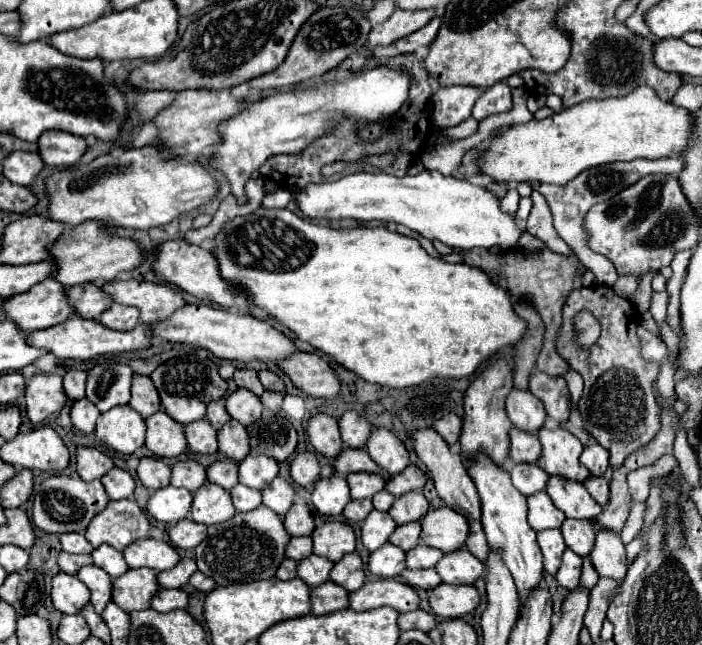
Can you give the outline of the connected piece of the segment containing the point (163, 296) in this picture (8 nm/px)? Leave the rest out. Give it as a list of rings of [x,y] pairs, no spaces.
[[[135,279],[111,281],[105,285],[105,291],[113,297],[115,303],[137,307],[141,311],[141,323],[145,325],[151,325],[155,321],[165,321],[167,317],[171,317],[171,313],[175,313],[175,309],[181,309],[183,305],[187,305],[185,299],[179,295],[179,291],[163,283],[149,283],[149,281],[135,281]]]

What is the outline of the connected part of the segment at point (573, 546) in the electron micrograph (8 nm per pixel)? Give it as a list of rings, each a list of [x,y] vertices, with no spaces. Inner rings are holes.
[[[565,519],[561,525],[563,539],[571,551],[575,551],[579,557],[587,557],[595,545],[595,525],[591,521],[575,521]]]

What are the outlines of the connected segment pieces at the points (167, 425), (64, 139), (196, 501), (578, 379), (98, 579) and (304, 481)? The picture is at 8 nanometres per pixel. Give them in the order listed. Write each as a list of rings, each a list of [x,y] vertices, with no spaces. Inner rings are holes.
[[[157,411],[155,415],[145,419],[147,437],[145,447],[157,457],[177,457],[187,449],[187,441],[183,435],[183,425],[171,419],[165,411]]]
[[[47,131],[39,137],[37,143],[41,159],[51,167],[75,165],[87,151],[87,143],[83,137],[65,131]]]
[[[207,481],[207,485],[199,487],[193,493],[193,505],[191,505],[191,519],[197,523],[213,525],[213,523],[223,523],[231,515],[235,515],[233,503],[229,493]]]
[[[567,369],[565,371],[565,381],[567,381],[567,385],[569,385],[569,391],[571,391],[571,401],[573,401],[573,411],[577,409],[577,401],[579,401],[579,397],[581,397],[581,391],[583,391],[583,377],[575,371],[575,369]]]
[[[87,565],[87,567],[79,569],[77,577],[89,587],[91,605],[95,607],[95,613],[101,615],[105,605],[111,601],[111,577],[95,565]]]
[[[309,451],[297,453],[297,457],[291,463],[291,479],[301,487],[307,487],[307,485],[315,483],[319,479],[317,457]]]

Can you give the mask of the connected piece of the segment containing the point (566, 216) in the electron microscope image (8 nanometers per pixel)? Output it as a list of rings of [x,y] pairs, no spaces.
[[[667,157],[667,159],[657,159],[657,161],[635,159],[635,161],[629,161],[629,163],[611,163],[611,165],[601,165],[601,167],[595,167],[595,169],[587,169],[587,171],[579,173],[579,177],[575,177],[573,181],[569,181],[567,185],[563,185],[557,191],[559,193],[557,197],[555,197],[555,185],[543,185],[543,183],[535,181],[535,183],[531,183],[531,187],[535,191],[539,191],[547,199],[547,203],[551,207],[551,213],[553,213],[553,221],[555,221],[555,229],[557,229],[559,237],[573,249],[573,253],[577,255],[577,259],[589,271],[593,271],[593,275],[597,277],[599,283],[611,287],[619,275],[615,271],[615,265],[607,257],[603,257],[603,255],[599,255],[599,253],[595,253],[595,251],[589,249],[589,245],[587,245],[587,229],[583,225],[587,211],[595,203],[611,199],[613,195],[621,193],[625,187],[637,183],[641,177],[645,177],[649,173],[669,173],[669,175],[677,177],[681,173],[681,169],[683,169],[683,159],[681,157]]]

